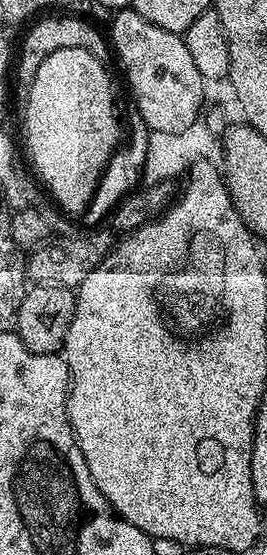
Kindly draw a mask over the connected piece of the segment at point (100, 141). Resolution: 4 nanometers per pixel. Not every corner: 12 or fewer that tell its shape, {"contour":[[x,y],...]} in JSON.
{"contour":[[60,48],[28,83],[30,162],[66,214],[120,145],[104,63]]}

